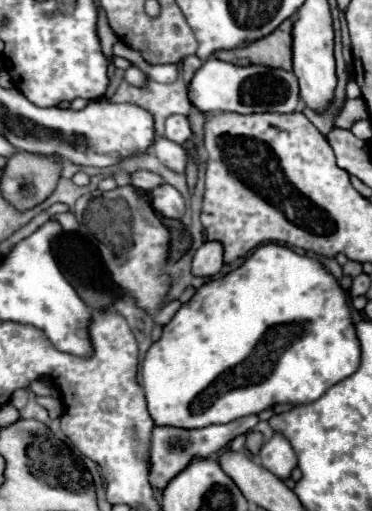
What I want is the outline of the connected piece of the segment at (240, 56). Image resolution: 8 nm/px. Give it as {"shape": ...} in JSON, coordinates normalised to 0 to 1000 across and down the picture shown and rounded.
{"shape":[[[769,37],[726,68],[661,92],[640,92],[618,100],[602,100],[602,96],[581,100],[575,112],[629,123],[629,127],[715,127],[715,131],[753,131],[753,135],[785,139],[780,57],[785,57],[785,37]]]}

